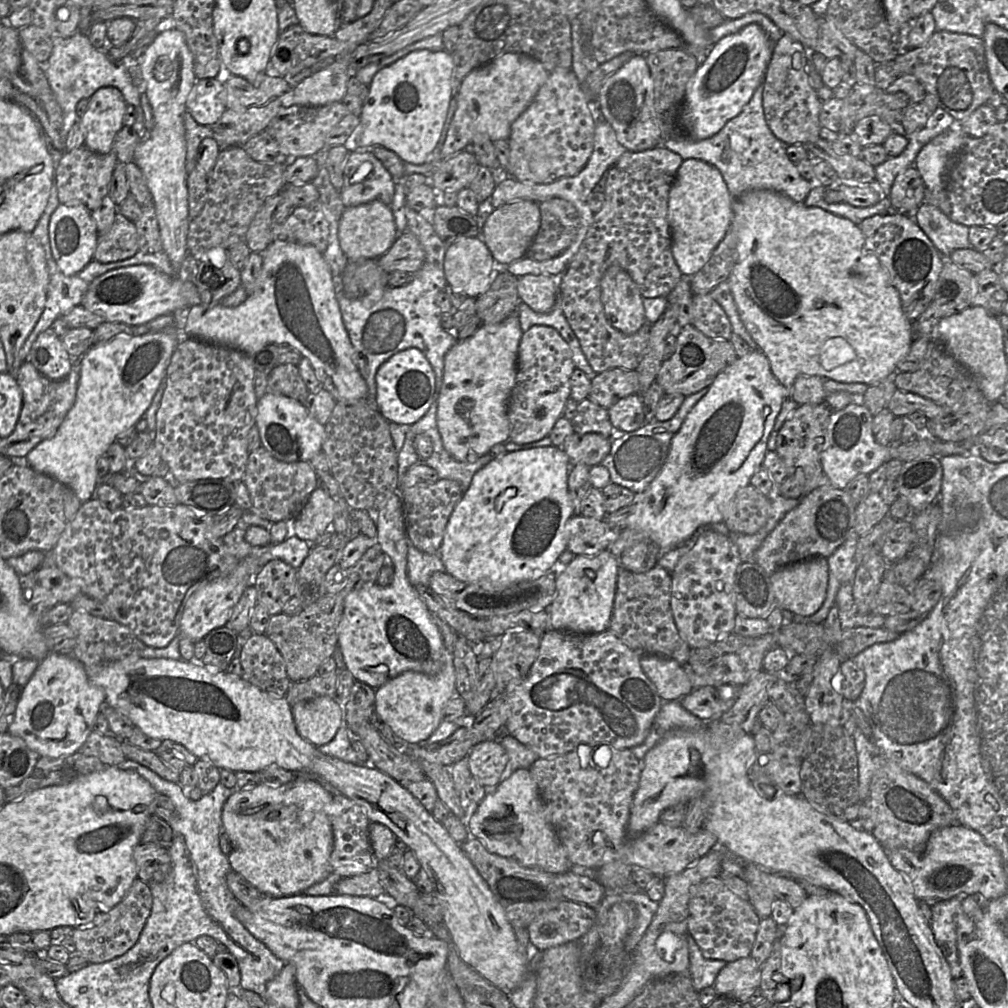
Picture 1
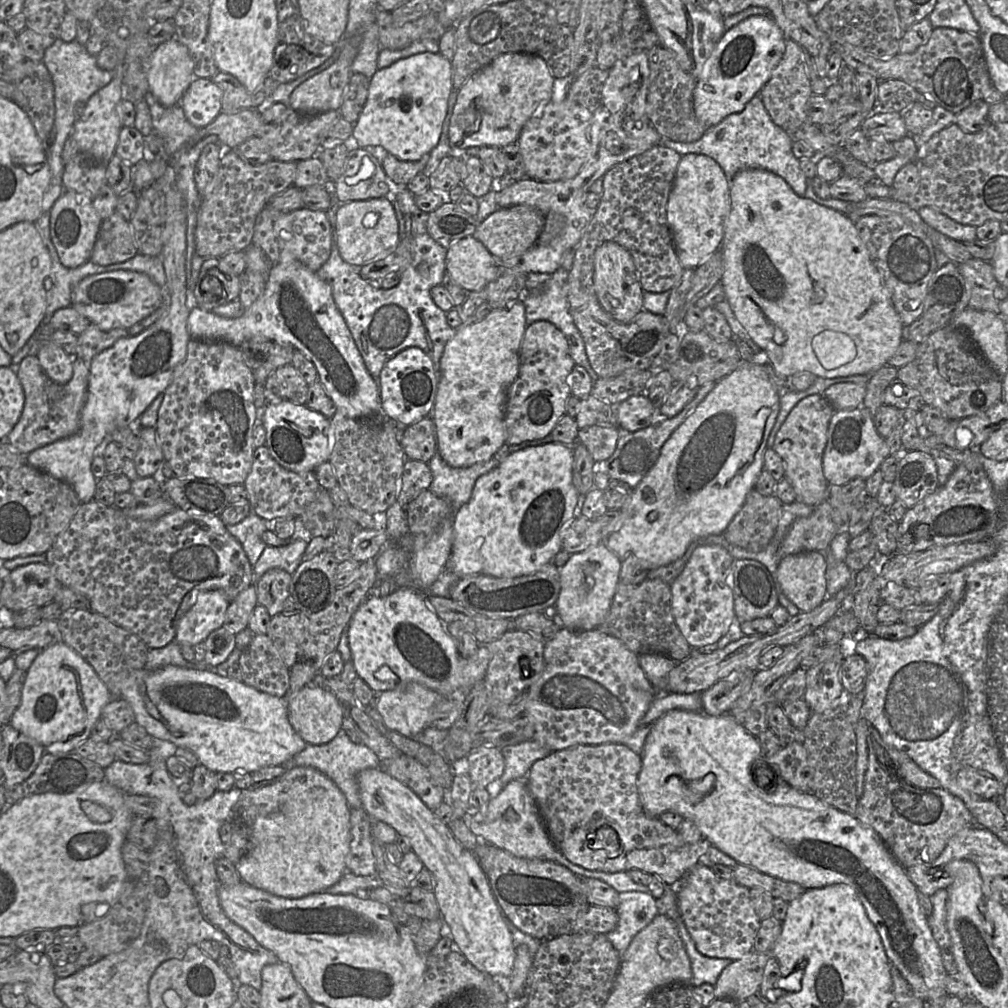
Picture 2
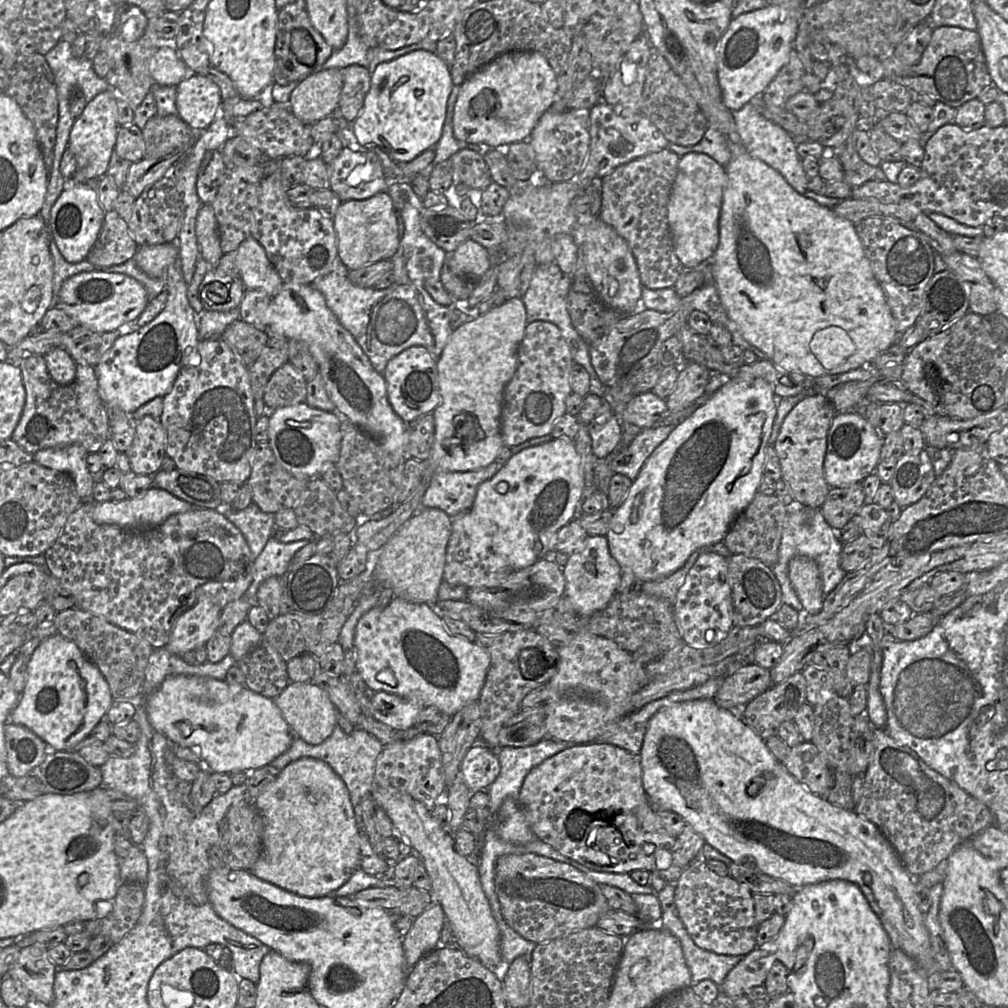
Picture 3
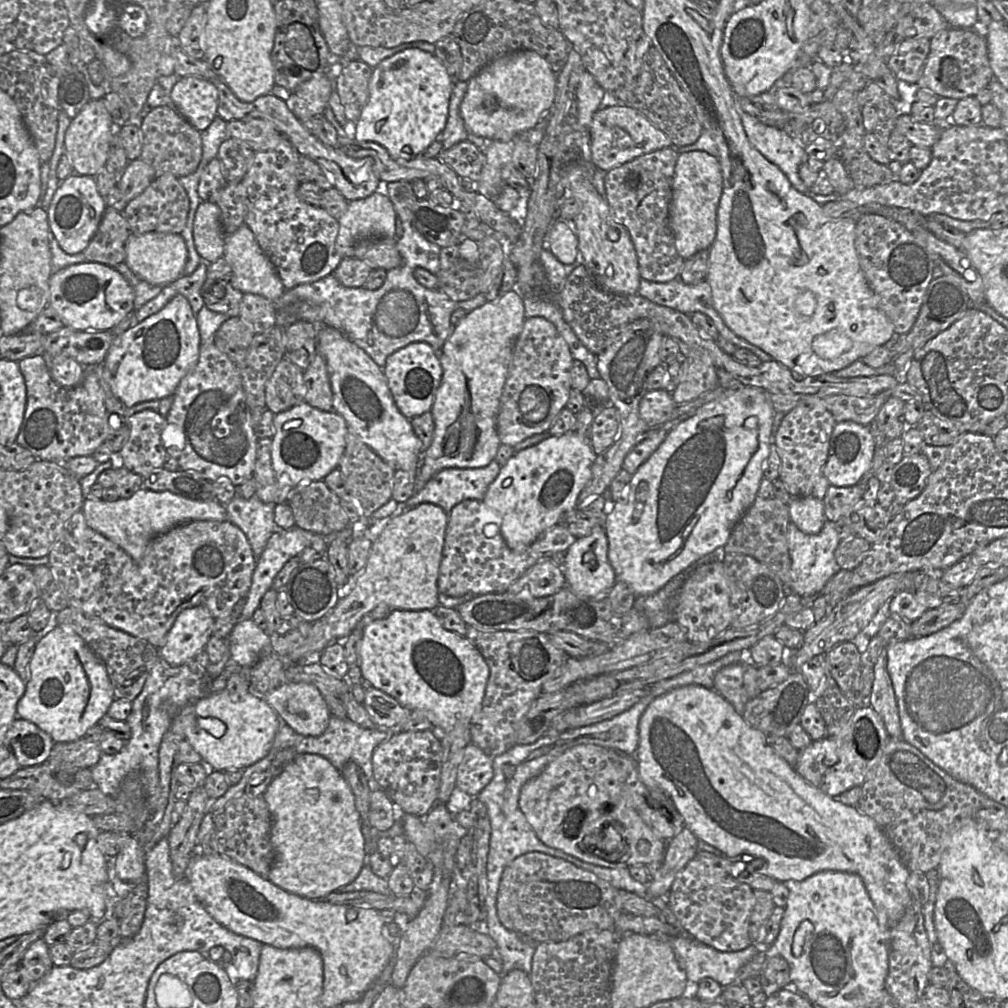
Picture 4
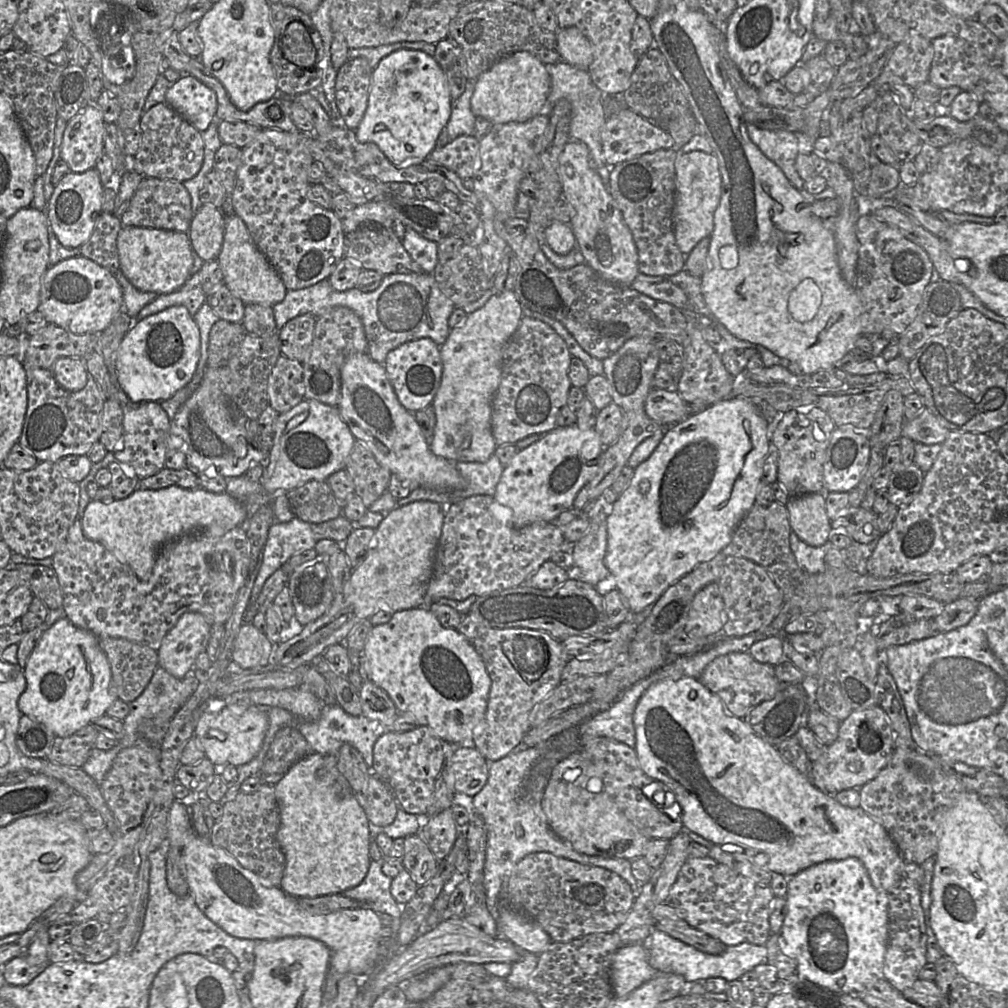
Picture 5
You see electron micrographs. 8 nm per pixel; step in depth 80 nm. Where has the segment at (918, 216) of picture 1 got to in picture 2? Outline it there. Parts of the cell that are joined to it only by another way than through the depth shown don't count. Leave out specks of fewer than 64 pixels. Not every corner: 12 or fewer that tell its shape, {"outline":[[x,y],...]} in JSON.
{"outline":[[935,208],[918,213],[929,226],[956,241],[977,239],[975,226],[958,223]]}

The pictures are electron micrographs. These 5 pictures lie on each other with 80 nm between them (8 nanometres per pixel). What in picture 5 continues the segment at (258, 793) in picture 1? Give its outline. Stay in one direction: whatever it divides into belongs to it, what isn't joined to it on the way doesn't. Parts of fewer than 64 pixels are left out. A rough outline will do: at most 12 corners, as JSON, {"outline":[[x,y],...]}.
{"outline":[[312,752],[274,785],[280,887],[343,893],[367,875],[371,826]]}

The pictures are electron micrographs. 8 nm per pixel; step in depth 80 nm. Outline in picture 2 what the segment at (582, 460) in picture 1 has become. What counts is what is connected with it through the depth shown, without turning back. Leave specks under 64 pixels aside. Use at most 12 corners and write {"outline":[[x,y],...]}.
{"outline":[[618,425],[579,429],[583,444],[595,462],[615,451]]}

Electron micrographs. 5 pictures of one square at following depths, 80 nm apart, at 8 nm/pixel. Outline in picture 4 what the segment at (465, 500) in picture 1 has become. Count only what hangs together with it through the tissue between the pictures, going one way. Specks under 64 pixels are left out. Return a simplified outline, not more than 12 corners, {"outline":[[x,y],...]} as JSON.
{"outline":[[574,431],[508,459],[482,501],[511,549],[576,508],[596,457]]}

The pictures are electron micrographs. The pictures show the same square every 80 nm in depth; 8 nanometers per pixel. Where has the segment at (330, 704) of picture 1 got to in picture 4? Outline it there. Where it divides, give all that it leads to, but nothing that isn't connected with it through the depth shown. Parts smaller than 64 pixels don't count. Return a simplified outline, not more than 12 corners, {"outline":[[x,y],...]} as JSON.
{"outline":[[313,684],[261,699],[298,734],[316,737],[330,710]]}

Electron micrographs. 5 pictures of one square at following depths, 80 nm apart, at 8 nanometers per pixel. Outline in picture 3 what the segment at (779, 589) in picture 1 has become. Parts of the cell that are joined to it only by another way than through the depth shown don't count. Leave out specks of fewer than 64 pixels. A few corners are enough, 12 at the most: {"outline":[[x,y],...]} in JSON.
{"outline":[[794,556],[788,576],[803,609],[819,612],[825,595],[816,562]]}

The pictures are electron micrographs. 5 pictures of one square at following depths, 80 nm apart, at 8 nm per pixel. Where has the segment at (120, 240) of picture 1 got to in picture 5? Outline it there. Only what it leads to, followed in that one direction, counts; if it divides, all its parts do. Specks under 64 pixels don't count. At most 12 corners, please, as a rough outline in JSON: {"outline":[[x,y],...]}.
{"outline":[[102,212],[81,255],[107,268],[120,268],[117,237],[123,227]]}

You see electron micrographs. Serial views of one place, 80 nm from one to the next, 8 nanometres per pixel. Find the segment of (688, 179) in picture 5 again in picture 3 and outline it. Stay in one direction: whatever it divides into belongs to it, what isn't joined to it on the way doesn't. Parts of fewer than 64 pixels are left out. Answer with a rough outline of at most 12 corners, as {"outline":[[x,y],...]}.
{"outline":[[680,157],[667,205],[683,267],[719,244],[725,167]]}

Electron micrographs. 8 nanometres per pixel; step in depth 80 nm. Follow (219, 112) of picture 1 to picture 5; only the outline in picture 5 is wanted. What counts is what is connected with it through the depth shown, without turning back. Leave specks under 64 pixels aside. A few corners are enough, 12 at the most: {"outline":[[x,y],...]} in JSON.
{"outline":[[190,74],[166,103],[200,132],[216,120],[215,92]]}

